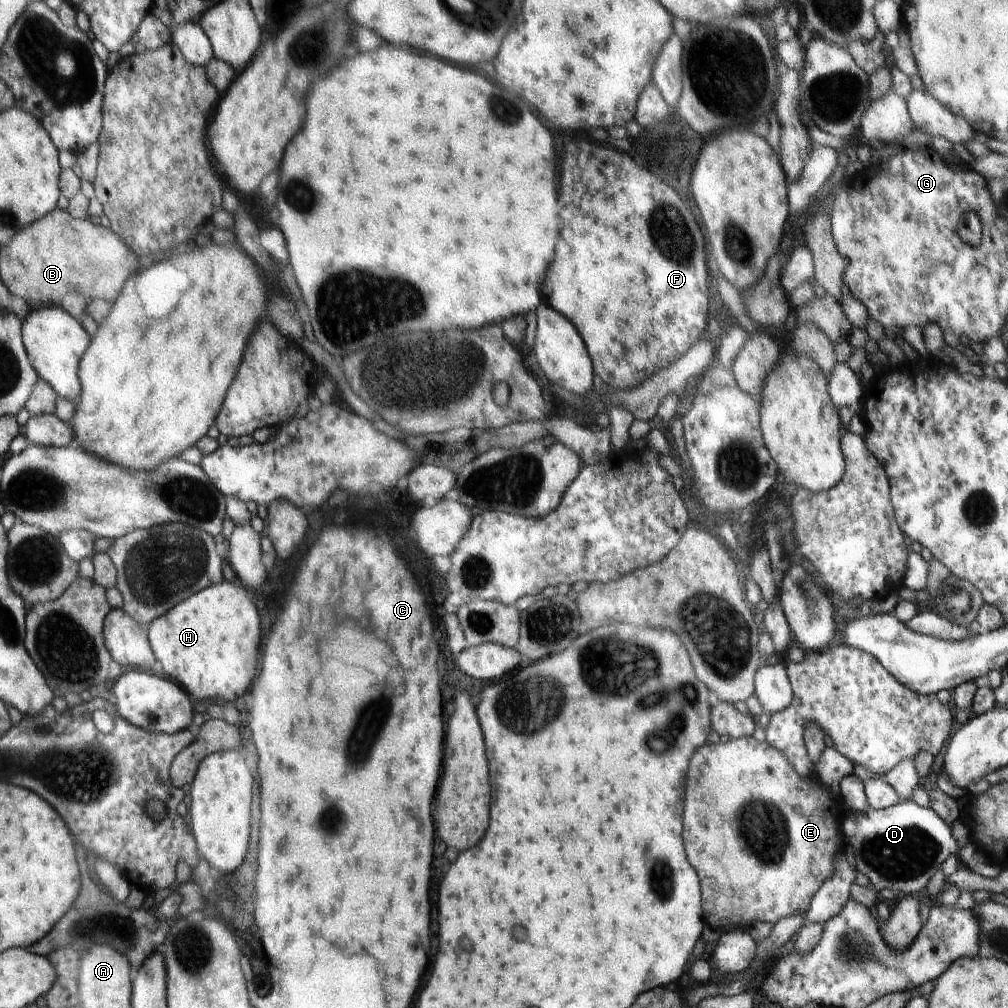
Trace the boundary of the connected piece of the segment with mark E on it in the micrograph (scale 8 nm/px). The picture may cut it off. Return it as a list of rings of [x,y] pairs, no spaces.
[[[750,736],[749,738],[727,738],[718,744],[705,743],[692,754],[690,770],[688,770],[688,784],[686,784],[686,806],[684,806],[684,846],[692,868],[696,870],[700,884],[702,884],[702,912],[706,922],[714,928],[751,928],[755,922],[778,923],[782,918],[794,916],[798,912],[806,912],[810,907],[814,894],[820,886],[834,874],[834,860],[838,854],[845,850],[846,839],[843,821],[848,814],[847,803],[841,796],[834,796],[826,782],[822,782],[811,771],[809,776],[800,776],[786,760],[786,756],[770,746],[767,741],[760,742]]]

